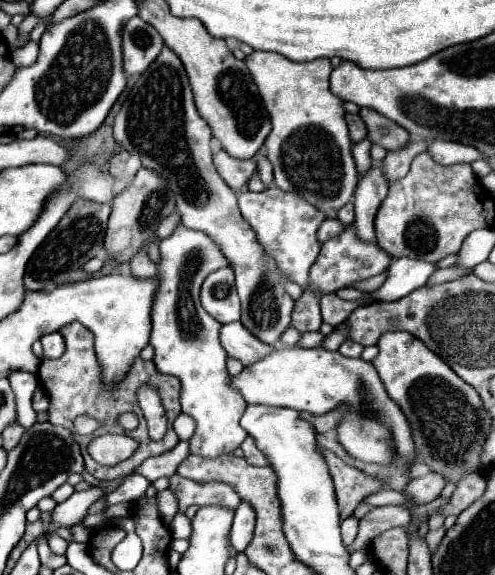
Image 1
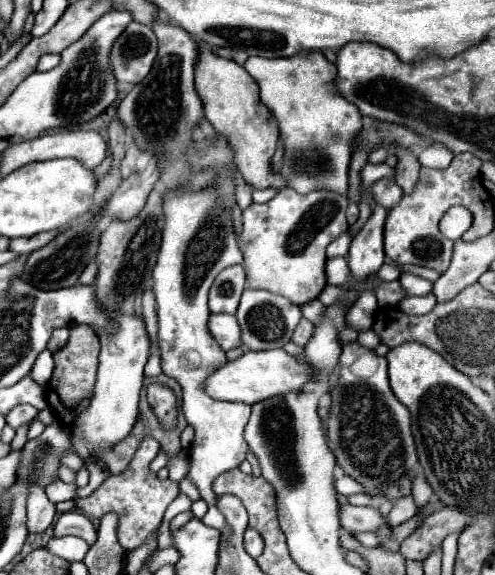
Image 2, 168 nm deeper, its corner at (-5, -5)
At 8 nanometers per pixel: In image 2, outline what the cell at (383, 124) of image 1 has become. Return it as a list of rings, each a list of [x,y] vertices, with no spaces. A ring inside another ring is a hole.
[[[395,149],[395,155],[399,157],[399,163],[397,163],[397,175],[395,175],[395,183],[403,189],[405,195],[409,195],[419,179],[419,163],[417,163],[417,157],[411,153],[411,151],[405,151],[405,149]]]

